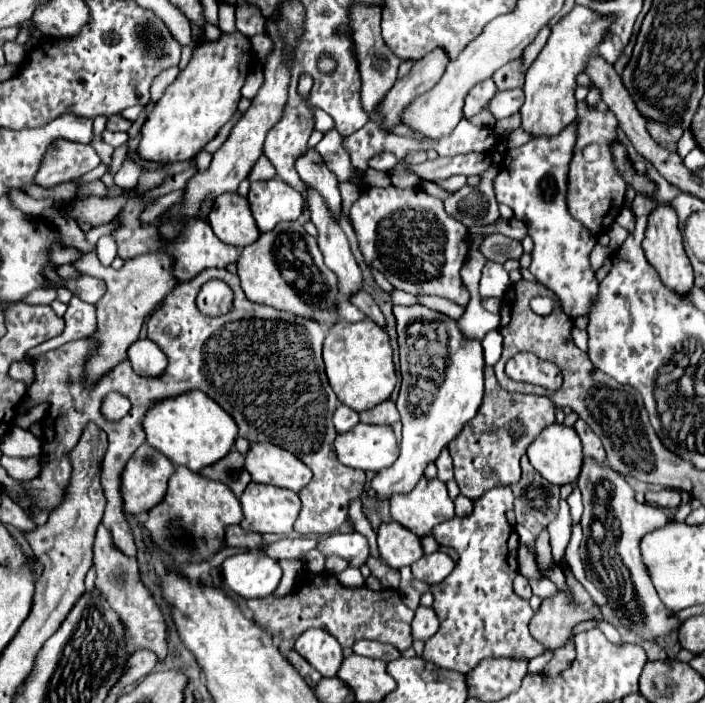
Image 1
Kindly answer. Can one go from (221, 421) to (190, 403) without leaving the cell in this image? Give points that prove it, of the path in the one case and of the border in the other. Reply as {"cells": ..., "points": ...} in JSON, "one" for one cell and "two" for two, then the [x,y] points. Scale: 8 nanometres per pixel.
{"cells":"one","points":[[187,406]]}

